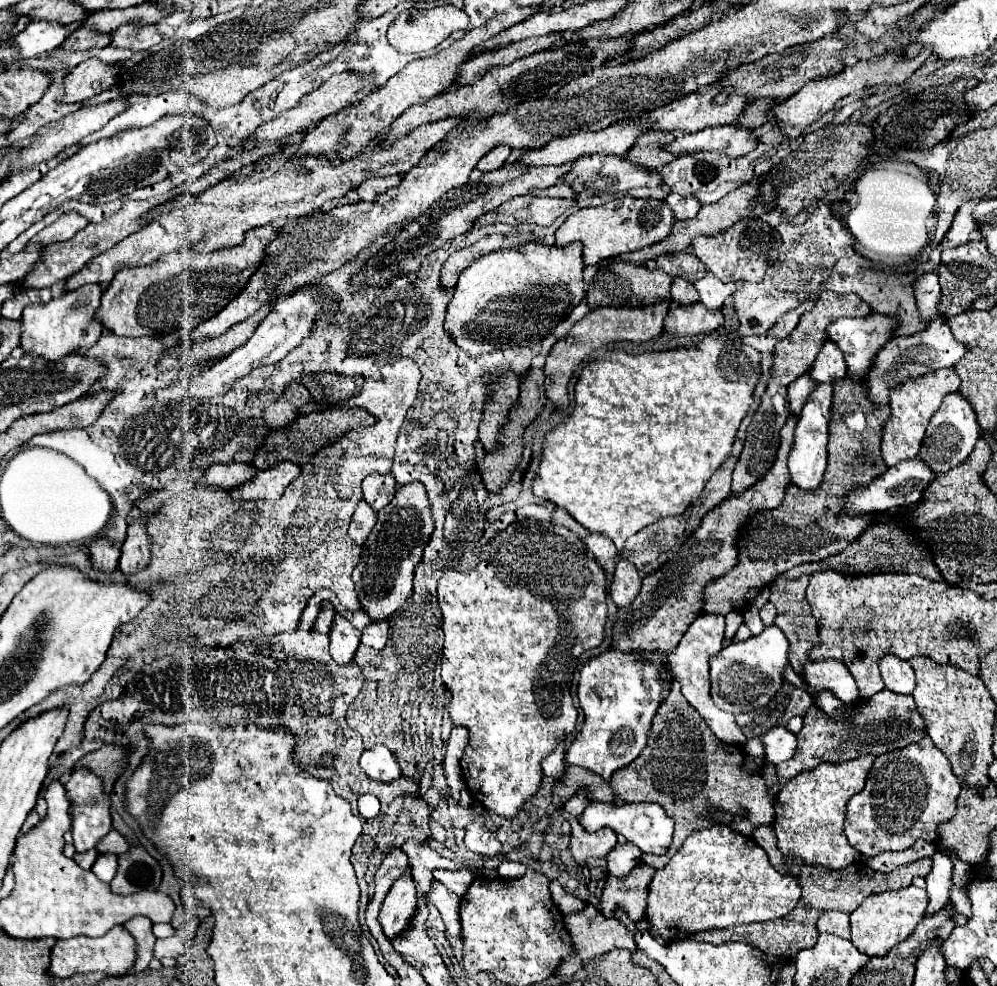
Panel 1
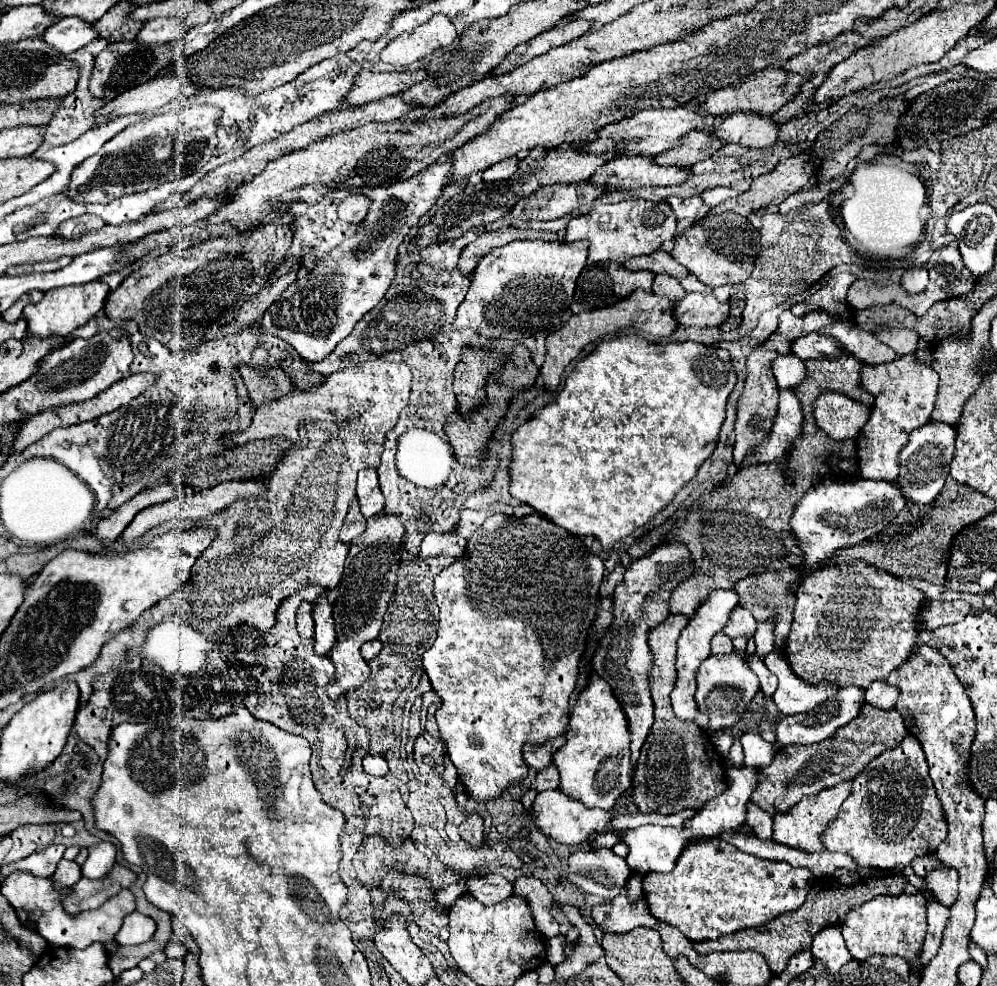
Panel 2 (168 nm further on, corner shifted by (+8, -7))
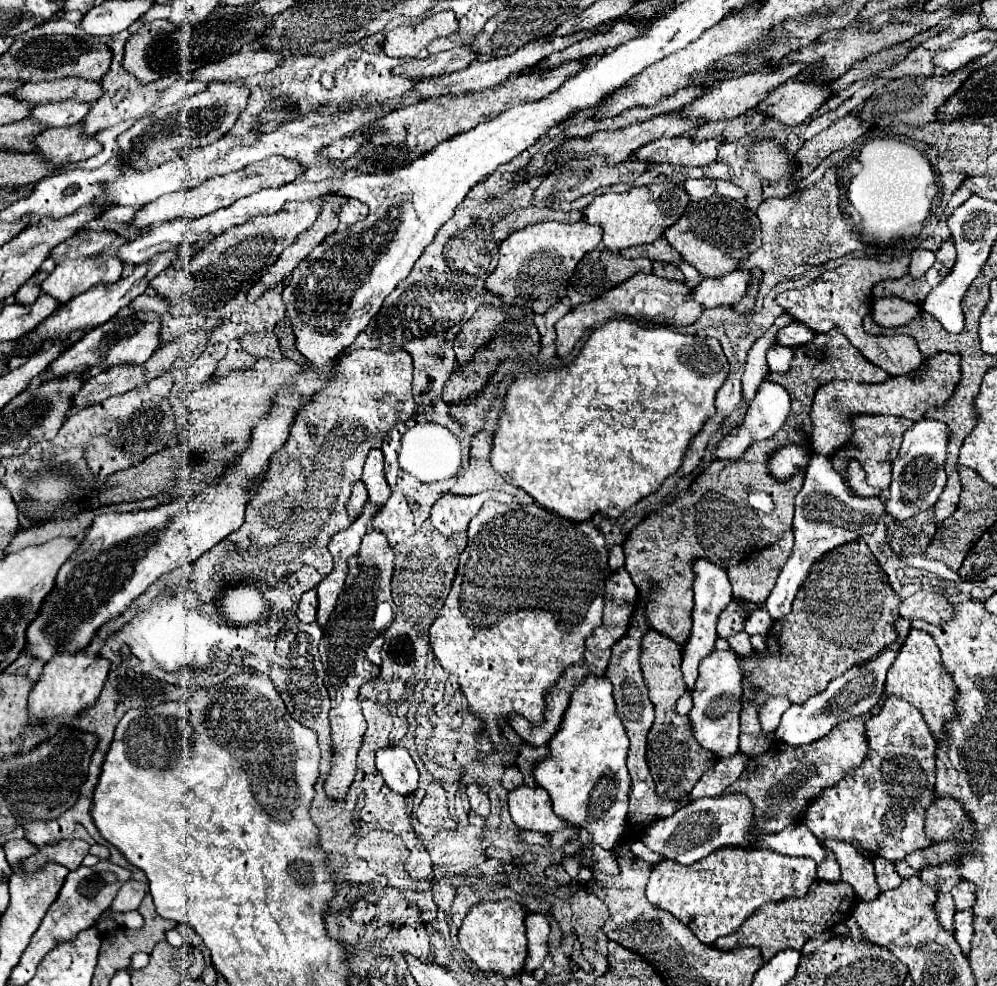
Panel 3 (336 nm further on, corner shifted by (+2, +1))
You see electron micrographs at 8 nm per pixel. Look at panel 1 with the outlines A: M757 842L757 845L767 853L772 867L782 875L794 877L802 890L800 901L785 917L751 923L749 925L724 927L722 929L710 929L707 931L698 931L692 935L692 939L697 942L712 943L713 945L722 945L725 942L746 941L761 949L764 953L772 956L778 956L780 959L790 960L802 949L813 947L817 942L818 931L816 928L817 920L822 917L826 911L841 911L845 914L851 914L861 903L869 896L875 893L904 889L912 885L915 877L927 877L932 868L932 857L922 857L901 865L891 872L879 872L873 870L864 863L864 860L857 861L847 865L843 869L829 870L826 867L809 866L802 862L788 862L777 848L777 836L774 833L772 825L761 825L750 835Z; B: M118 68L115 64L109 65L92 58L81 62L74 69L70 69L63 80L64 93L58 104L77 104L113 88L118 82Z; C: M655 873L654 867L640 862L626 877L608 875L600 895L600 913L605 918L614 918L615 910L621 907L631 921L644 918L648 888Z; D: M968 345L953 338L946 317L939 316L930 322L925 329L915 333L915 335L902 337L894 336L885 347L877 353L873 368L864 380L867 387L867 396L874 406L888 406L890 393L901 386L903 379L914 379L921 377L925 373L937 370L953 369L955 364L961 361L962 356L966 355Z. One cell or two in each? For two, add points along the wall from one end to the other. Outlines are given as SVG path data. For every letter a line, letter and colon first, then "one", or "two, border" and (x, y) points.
A: one
B: one
C: one
D: one

